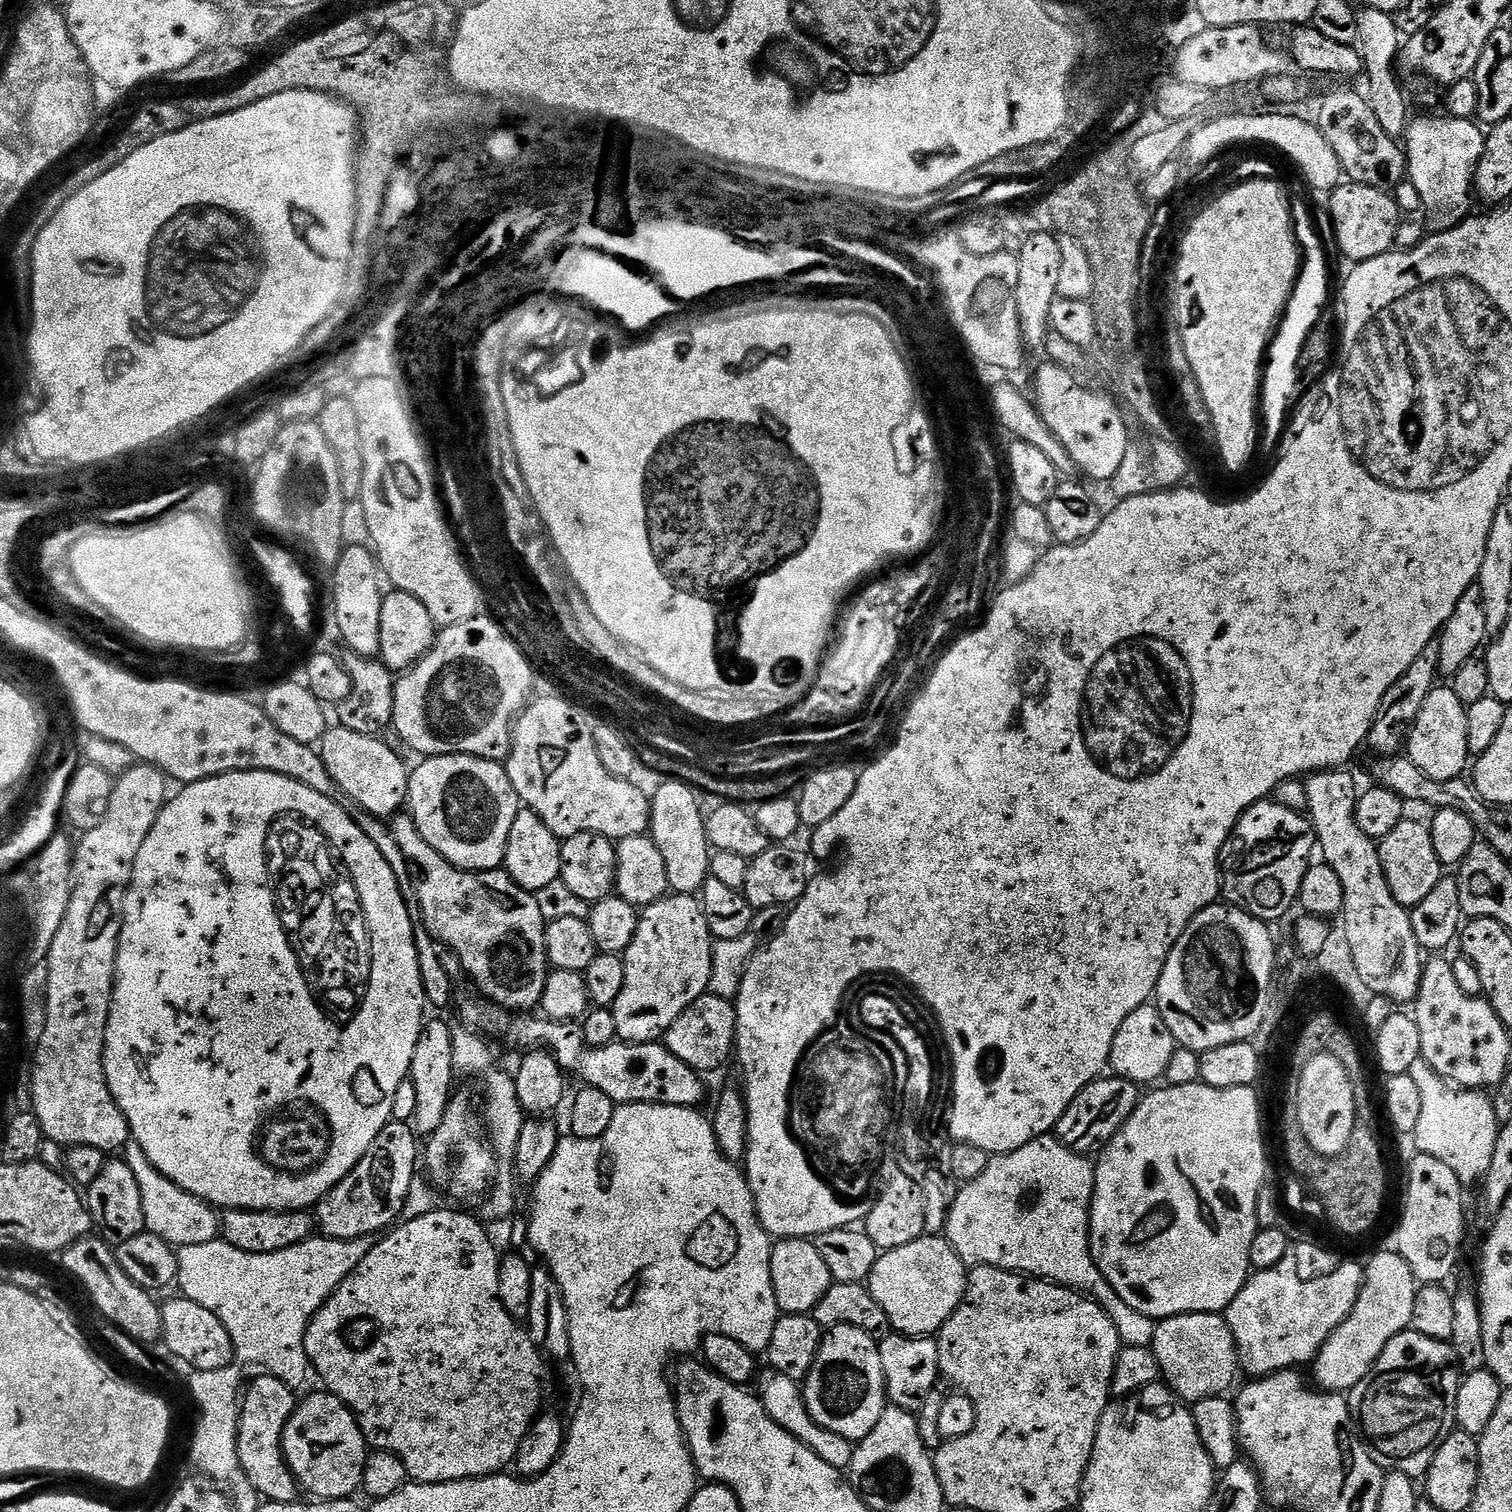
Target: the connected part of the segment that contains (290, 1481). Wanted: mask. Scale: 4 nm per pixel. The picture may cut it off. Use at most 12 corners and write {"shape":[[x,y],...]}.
{"shape":[[256,1374],[242,1392],[238,1462],[265,1501],[302,1489],[284,1457],[297,1393]]}

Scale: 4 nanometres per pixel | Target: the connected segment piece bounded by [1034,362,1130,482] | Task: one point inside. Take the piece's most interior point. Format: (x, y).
(1089, 425)

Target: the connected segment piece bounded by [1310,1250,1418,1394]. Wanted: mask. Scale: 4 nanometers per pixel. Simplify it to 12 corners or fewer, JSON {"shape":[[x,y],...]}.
{"shape":[[1399,1251],[1366,1260],[1346,1322],[1310,1365],[1347,1394],[1411,1329],[1418,1281]]}

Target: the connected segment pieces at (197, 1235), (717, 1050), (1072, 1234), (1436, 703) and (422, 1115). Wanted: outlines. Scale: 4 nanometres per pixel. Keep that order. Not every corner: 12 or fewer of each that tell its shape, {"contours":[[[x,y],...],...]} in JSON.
{"contours":[[[124,1145],[147,1231],[175,1249],[217,1239],[212,1205]],[[699,996],[662,1043],[695,1072],[736,1050],[735,1003]],[[1055,1135],[993,1155],[943,1235],[969,1269],[1091,1296],[1121,1345],[1157,1321],[1092,1257],[1096,1165]],[[1450,686],[1422,702],[1406,756],[1438,782],[1470,768],[1467,707]],[[429,1019],[414,1046],[414,1127],[442,1126],[458,1080],[450,1027]]]}

